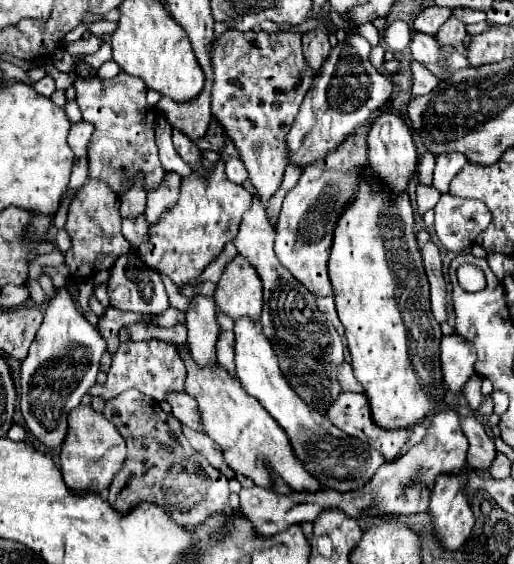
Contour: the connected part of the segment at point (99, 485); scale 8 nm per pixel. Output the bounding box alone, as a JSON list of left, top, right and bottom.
[60,407,126,495]

